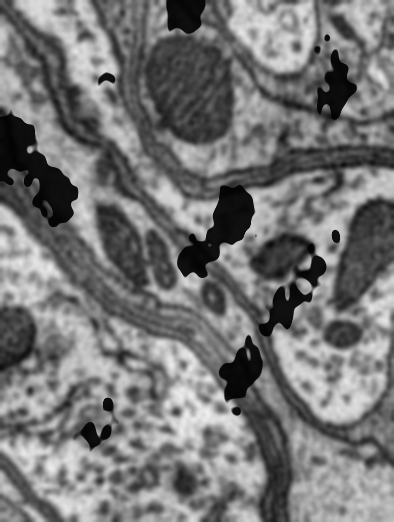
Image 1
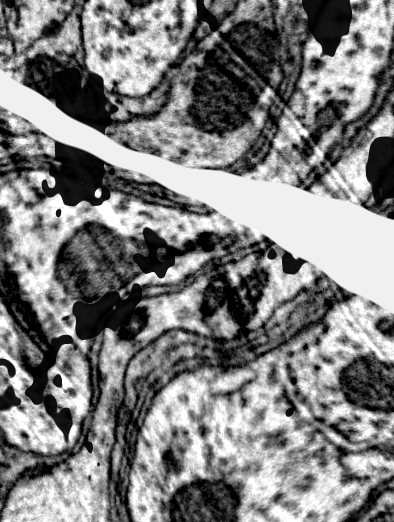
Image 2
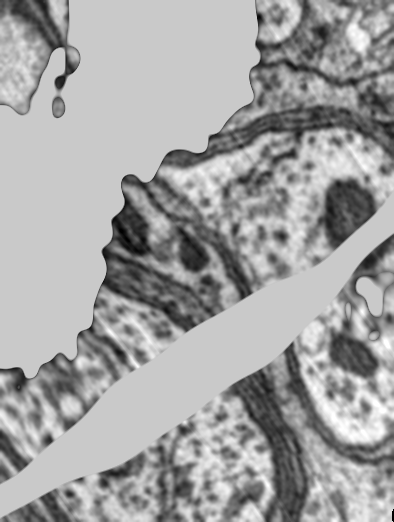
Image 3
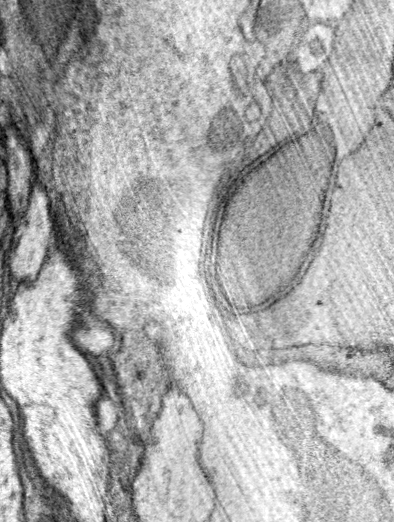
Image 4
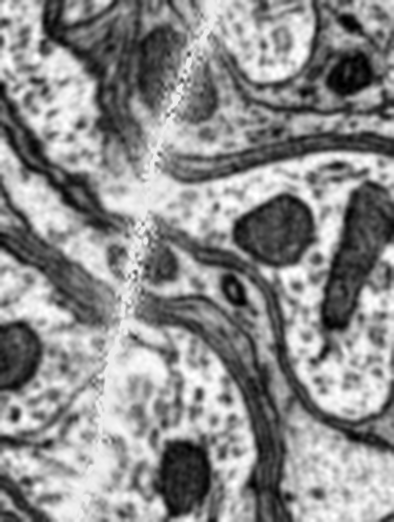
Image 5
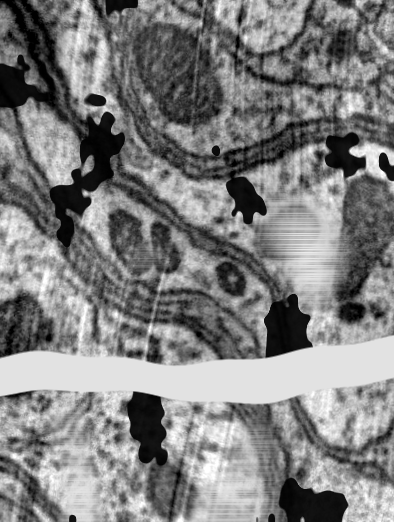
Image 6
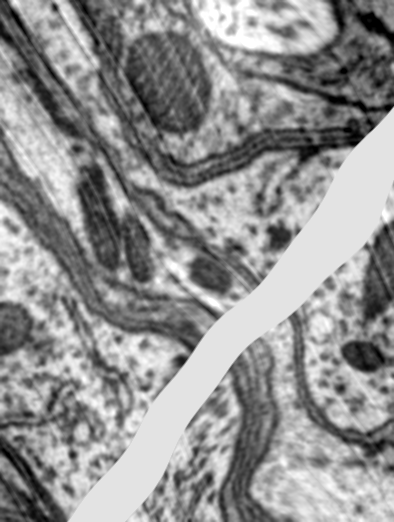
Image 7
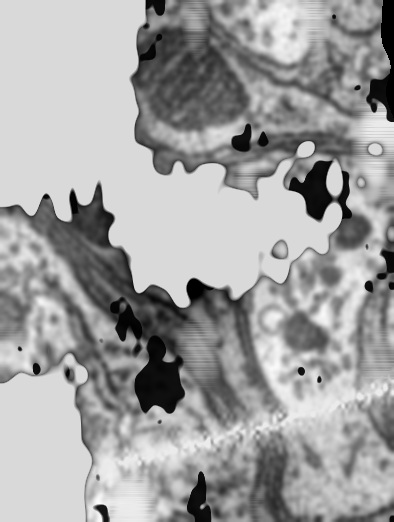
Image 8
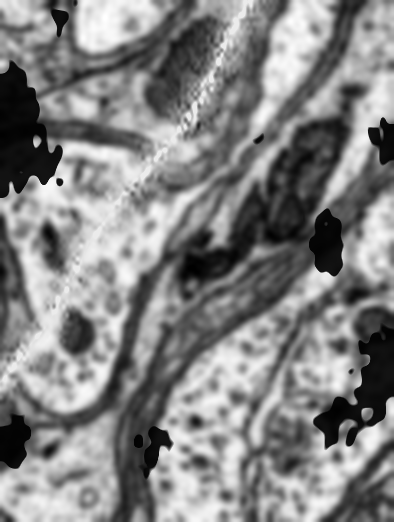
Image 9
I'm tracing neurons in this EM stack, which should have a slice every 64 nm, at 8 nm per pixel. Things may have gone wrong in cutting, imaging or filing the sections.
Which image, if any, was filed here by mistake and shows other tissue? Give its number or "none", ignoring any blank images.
4

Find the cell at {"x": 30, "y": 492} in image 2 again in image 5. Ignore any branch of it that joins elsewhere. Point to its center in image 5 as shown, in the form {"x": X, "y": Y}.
{"x": 338, "y": 483}

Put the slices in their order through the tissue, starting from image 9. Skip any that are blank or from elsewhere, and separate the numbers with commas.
9, 8, 3, 7, 1, 6, 5, 2

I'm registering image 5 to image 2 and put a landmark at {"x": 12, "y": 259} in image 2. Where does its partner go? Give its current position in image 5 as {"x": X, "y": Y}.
{"x": 358, "y": 229}

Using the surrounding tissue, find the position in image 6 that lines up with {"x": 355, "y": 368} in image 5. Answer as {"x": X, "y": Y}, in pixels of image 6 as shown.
{"x": 364, "y": 394}

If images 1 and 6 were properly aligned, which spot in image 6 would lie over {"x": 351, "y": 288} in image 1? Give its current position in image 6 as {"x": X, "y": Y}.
{"x": 353, "y": 269}

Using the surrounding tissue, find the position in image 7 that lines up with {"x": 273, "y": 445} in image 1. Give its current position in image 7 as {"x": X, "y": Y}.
{"x": 258, "y": 432}

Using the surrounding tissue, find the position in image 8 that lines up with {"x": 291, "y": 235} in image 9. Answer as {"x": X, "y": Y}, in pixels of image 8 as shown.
{"x": 82, "y": 226}

